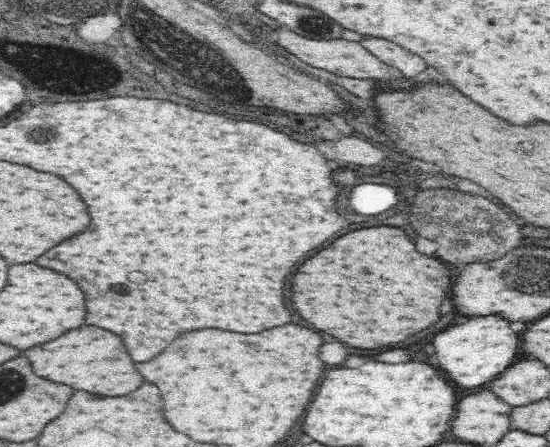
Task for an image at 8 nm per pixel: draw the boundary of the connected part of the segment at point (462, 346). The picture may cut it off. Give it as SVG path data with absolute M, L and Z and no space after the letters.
M472 317L460 325L432 335L432 365L442 371L454 387L484 387L514 361L518 347L516 335L518 333L510 331L508 323L498 317Z

